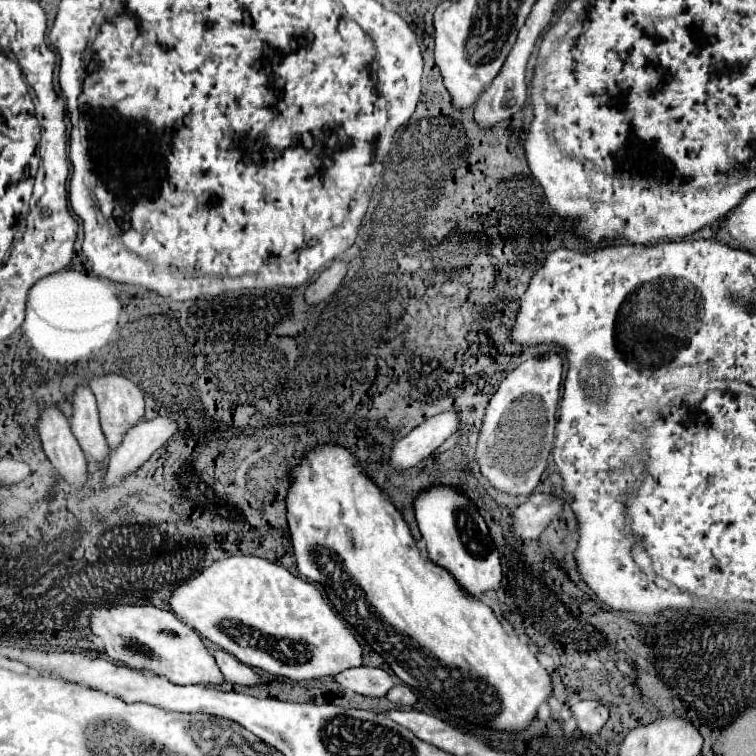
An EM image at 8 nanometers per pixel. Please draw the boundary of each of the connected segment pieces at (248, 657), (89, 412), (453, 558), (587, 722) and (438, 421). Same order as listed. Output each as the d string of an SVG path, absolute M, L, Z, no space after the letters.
M230 556L214 562L202 574L194 576L172 592L170 610L182 622L192 626L204 640L230 652L240 662L260 668L272 676L302 682L334 676L346 668L364 664L364 650L356 640L352 626L334 610L324 590L264 558Z
M78 386L72 404L74 404L74 416L70 420L70 426L82 452L98 466L108 464L110 448L100 430L98 408L92 390L88 386Z
M436 486L422 492L416 498L414 508L418 528L422 538L426 540L430 560L448 570L468 596L478 598L480 594L500 588L502 566L498 550L488 534L484 518L478 514L476 506L464 494L456 492L454 488Z
M584 700L570 706L572 716L576 718L578 730L582 734L598 734L608 720L608 708L596 700Z
M442 412L420 426L416 426L406 438L398 440L390 450L390 466L394 470L408 470L428 458L448 436L458 428L456 412Z

